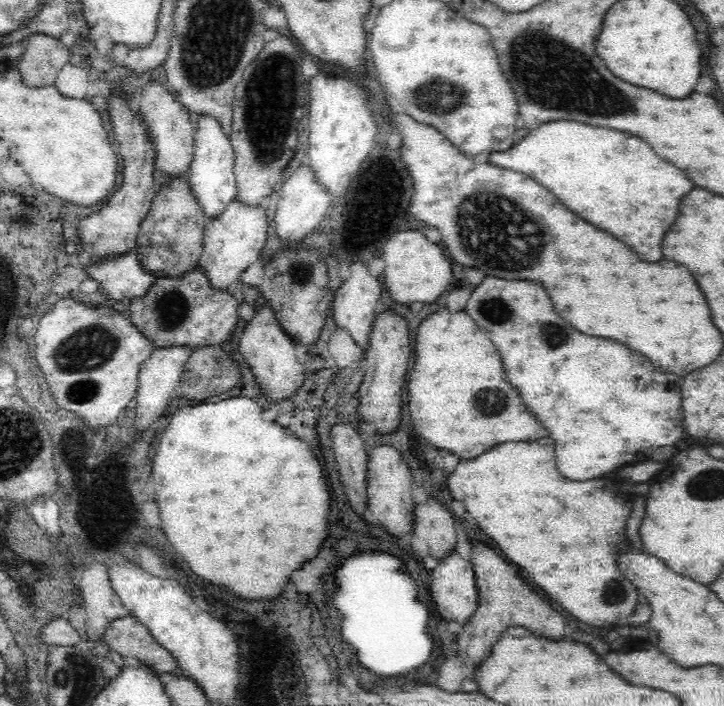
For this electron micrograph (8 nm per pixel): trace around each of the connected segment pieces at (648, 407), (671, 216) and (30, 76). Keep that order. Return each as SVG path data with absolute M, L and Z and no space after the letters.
M488 276L472 291L465 312L488 332L488 338L502 354L506 380L518 390L524 406L550 432L550 438L556 442L558 470L566 478L590 480L622 466L634 466L650 458L660 446L676 444L684 436L682 378L658 372L648 358L616 340L584 336L572 328L554 312L552 300L540 282Z
M572 120L545 122L525 136L524 140L510 147L510 150L491 152L489 156L488 162L494 167L521 172L548 188L570 212L616 236L646 262L658 262L662 258L662 236L676 220L680 198L694 188L694 184L682 174L680 168L660 160L646 141L640 140L638 136L628 136L626 132L596 128Z
M30 35L25 51L18 59L17 67L24 85L46 87L55 85L58 74L69 63L71 53L54 36Z

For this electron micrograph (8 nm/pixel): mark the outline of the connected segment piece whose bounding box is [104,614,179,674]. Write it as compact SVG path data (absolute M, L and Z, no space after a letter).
M134 615L111 622L104 632L104 644L122 656L145 662L158 674L179 668L176 658L152 637Z

